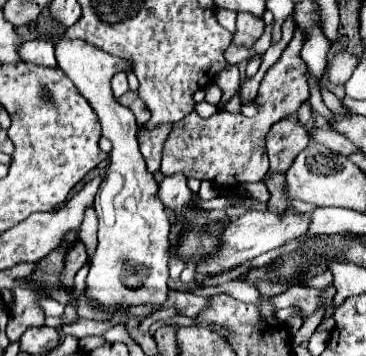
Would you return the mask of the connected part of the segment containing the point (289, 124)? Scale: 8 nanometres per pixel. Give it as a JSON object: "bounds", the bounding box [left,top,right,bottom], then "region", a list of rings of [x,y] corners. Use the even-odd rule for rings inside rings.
{"bounds":[262,115,310,183],"region":[[[296,115],[286,117],[284,121],[278,121],[276,125],[272,125],[270,133],[266,135],[266,151],[270,157],[270,169],[266,177],[262,179],[262,183],[266,183],[266,179],[276,173],[284,173],[284,169],[292,165],[296,155],[304,151],[308,143],[310,143],[308,131],[304,125],[298,123]]]}

